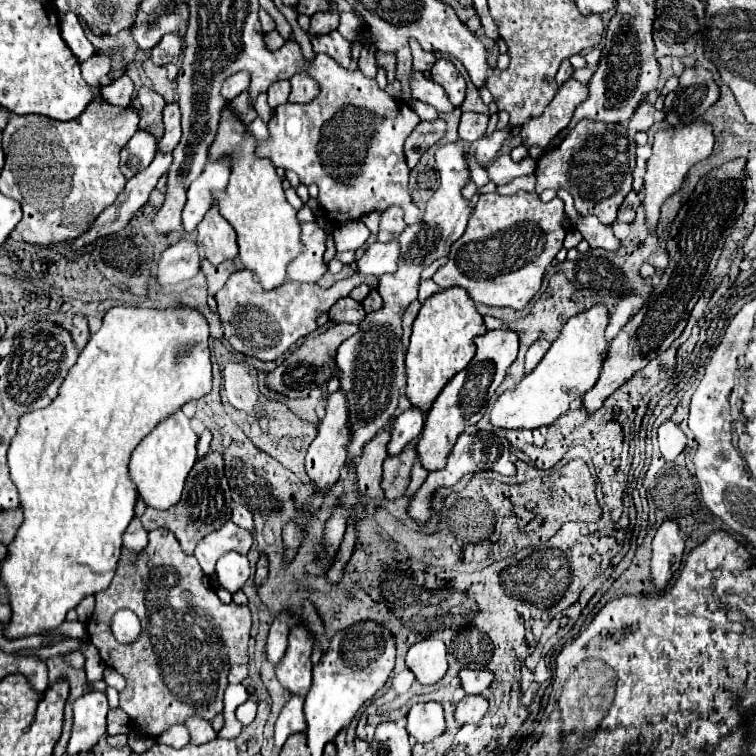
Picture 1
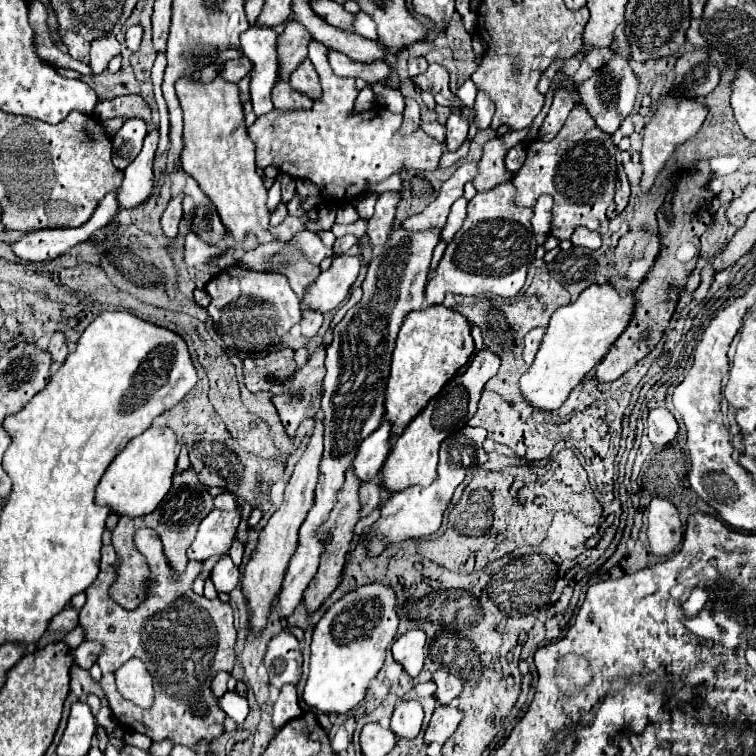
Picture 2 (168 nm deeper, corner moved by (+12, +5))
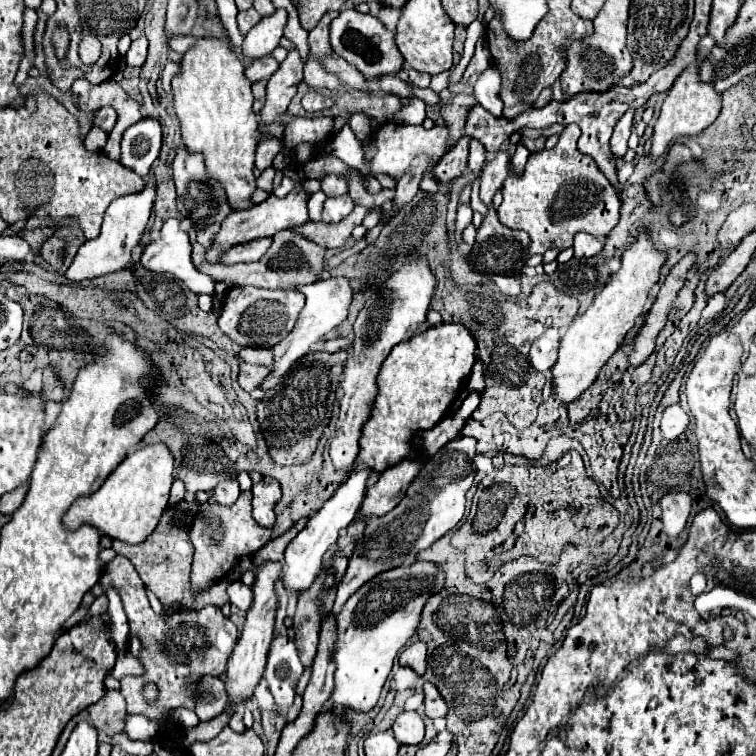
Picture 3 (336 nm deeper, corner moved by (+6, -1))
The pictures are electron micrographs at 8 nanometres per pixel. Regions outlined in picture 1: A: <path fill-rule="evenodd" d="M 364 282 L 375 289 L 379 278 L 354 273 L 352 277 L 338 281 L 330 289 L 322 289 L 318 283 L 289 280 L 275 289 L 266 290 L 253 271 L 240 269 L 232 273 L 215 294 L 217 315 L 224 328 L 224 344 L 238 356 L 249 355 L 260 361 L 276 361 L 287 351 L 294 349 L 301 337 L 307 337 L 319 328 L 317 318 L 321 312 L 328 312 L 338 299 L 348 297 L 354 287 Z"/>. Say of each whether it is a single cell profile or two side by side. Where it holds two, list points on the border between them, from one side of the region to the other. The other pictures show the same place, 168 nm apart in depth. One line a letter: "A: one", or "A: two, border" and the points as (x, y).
A: one

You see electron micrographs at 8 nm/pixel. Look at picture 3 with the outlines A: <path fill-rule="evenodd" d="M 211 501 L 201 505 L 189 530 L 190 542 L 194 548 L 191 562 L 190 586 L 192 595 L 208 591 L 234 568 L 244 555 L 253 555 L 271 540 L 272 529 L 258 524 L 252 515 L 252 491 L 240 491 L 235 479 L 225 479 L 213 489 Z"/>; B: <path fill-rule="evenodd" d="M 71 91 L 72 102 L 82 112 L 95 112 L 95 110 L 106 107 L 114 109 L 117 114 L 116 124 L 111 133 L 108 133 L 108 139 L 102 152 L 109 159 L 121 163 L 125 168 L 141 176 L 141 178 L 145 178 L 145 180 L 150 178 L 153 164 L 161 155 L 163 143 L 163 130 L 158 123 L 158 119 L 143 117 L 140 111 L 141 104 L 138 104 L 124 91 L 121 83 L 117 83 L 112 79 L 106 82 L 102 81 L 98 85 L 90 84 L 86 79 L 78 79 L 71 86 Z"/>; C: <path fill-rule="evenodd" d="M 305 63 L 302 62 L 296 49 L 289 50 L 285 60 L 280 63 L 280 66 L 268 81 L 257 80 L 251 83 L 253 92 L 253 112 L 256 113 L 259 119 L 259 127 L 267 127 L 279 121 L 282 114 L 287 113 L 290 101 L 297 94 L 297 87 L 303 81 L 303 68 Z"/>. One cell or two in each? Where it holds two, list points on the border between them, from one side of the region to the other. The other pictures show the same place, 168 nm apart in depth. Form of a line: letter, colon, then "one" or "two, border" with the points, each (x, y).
A: two, border (240, 492), (235, 501), (230, 504), (211, 501)
B: two, border (142, 116), (121, 135), (120, 162)
C: two, border (267, 81), (264, 88), (264, 103), (258, 111), (258, 115)

